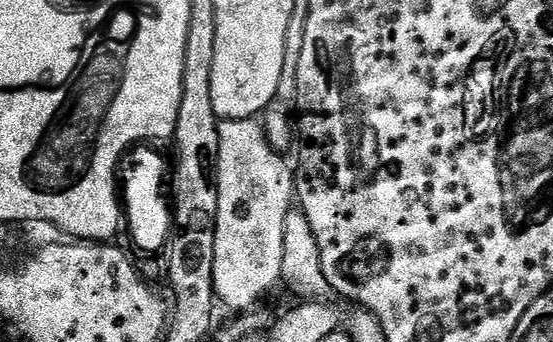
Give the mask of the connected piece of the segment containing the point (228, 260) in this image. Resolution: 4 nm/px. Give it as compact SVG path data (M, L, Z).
M256 119L247 120L221 120L217 125L218 128L218 150L215 157L215 185L218 196L217 220L212 232L214 234L214 260L213 260L213 294L218 301L221 300L229 308L234 308L234 313L242 314L256 309L261 299L272 290L276 284L282 283L281 271L283 270L283 238L284 224L287 222L287 216L290 209L295 204L295 172L285 161L286 157L280 152L276 152L269 141L265 138L265 129Z

